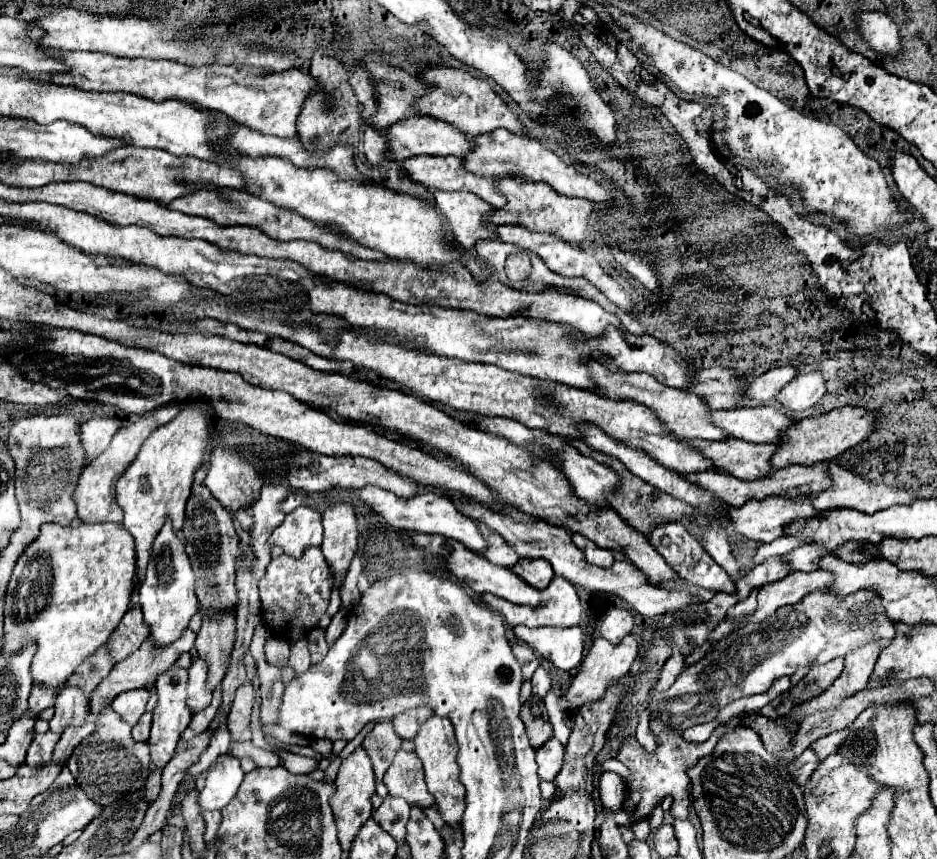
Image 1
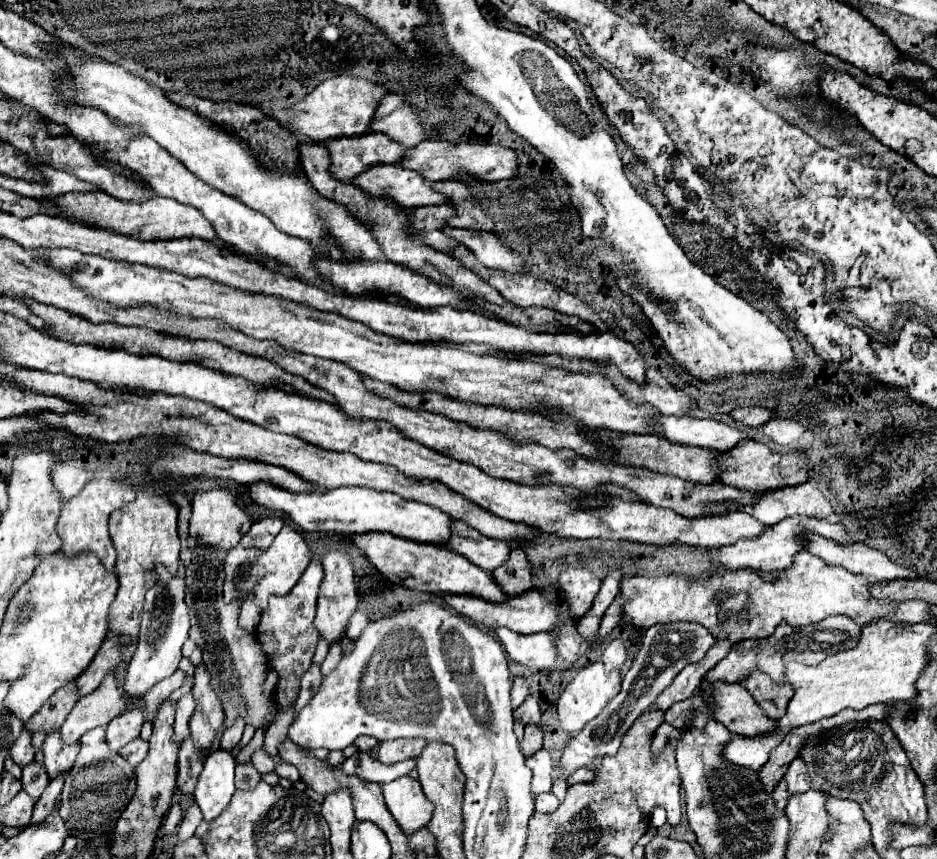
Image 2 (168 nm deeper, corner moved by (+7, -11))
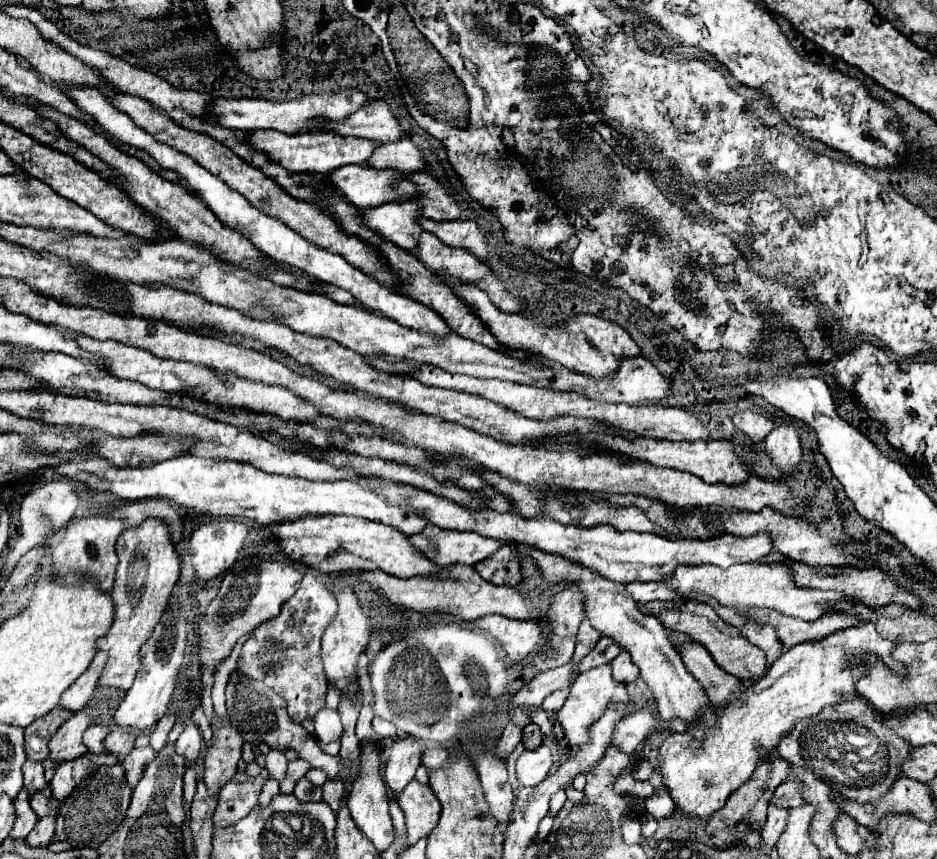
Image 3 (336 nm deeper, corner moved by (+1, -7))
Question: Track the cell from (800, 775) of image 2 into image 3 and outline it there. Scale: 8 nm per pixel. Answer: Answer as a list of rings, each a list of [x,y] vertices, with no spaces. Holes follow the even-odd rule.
[[[799,778],[795,780],[787,780],[783,782],[773,798],[771,798],[771,804],[777,804],[777,806],[783,806],[783,808],[791,808],[791,806],[801,806],[803,804],[803,784]]]

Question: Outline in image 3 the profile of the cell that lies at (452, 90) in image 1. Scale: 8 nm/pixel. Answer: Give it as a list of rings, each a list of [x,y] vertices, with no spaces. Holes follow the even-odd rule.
[[[373,100],[369,108],[361,108],[361,112],[355,112],[353,116],[349,116],[349,120],[343,120],[341,124],[337,124],[337,128],[331,128],[331,130],[345,136],[379,140],[383,144],[397,142],[405,134],[401,128],[401,122],[393,116],[385,100]]]

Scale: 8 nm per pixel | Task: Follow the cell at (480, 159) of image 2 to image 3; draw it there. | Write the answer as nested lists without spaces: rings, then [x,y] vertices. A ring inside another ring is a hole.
[[[403,138],[393,144],[381,144],[381,152],[375,152],[373,160],[369,160],[367,166],[393,168],[397,172],[413,174],[413,172],[425,172],[429,164],[425,162],[417,146],[409,138]]]

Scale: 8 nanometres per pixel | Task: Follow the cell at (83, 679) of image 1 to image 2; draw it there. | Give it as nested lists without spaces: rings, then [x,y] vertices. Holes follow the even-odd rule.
[[[71,682],[59,692],[55,692],[55,696],[51,696],[51,700],[47,700],[47,704],[43,704],[43,708],[31,720],[25,722],[25,728],[31,728],[31,732],[43,730],[47,734],[51,730],[61,728],[71,708],[77,704],[77,700],[79,696],[75,692],[75,682]]]

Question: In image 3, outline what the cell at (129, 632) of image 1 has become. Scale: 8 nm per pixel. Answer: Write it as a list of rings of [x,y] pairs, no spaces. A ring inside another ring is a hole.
[[[99,650],[97,656],[93,658],[91,666],[85,670],[85,676],[81,676],[81,680],[77,680],[77,684],[73,684],[73,688],[69,688],[69,692],[65,692],[65,696],[61,696],[61,706],[71,712],[77,712],[83,706],[87,706],[87,702],[93,698],[97,680],[101,676],[105,664],[107,664],[107,652]]]

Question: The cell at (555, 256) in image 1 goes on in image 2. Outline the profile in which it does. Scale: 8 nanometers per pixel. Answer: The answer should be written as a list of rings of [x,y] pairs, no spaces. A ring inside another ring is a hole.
[[[443,228],[449,238],[455,242],[471,248],[475,252],[475,258],[487,266],[487,268],[503,268],[507,272],[525,272],[525,266],[513,250],[505,248],[503,242],[493,234],[485,230],[461,230],[461,228]]]

